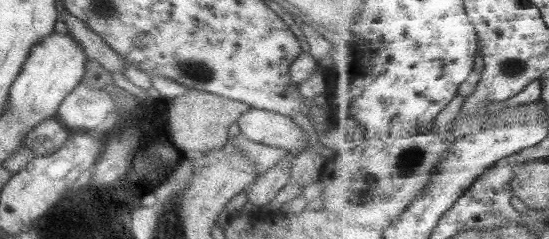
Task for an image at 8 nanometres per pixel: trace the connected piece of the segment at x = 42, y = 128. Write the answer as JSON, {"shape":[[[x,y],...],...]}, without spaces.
{"shape":[[[54,118],[38,123],[24,137],[23,143],[35,156],[54,153],[68,139],[66,127]]]}

